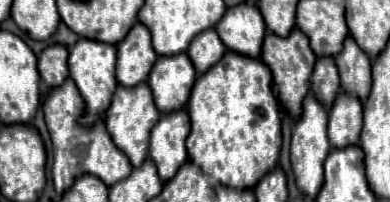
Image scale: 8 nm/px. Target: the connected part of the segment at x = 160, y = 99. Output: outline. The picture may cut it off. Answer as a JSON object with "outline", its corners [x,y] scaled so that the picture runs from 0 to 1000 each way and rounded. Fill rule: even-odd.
{"outline":[[[477,262],[405,282],[405,312],[395,312],[379,381],[379,421],[390,441],[405,550],[436,559],[477,530],[497,391],[503,351]]]}

